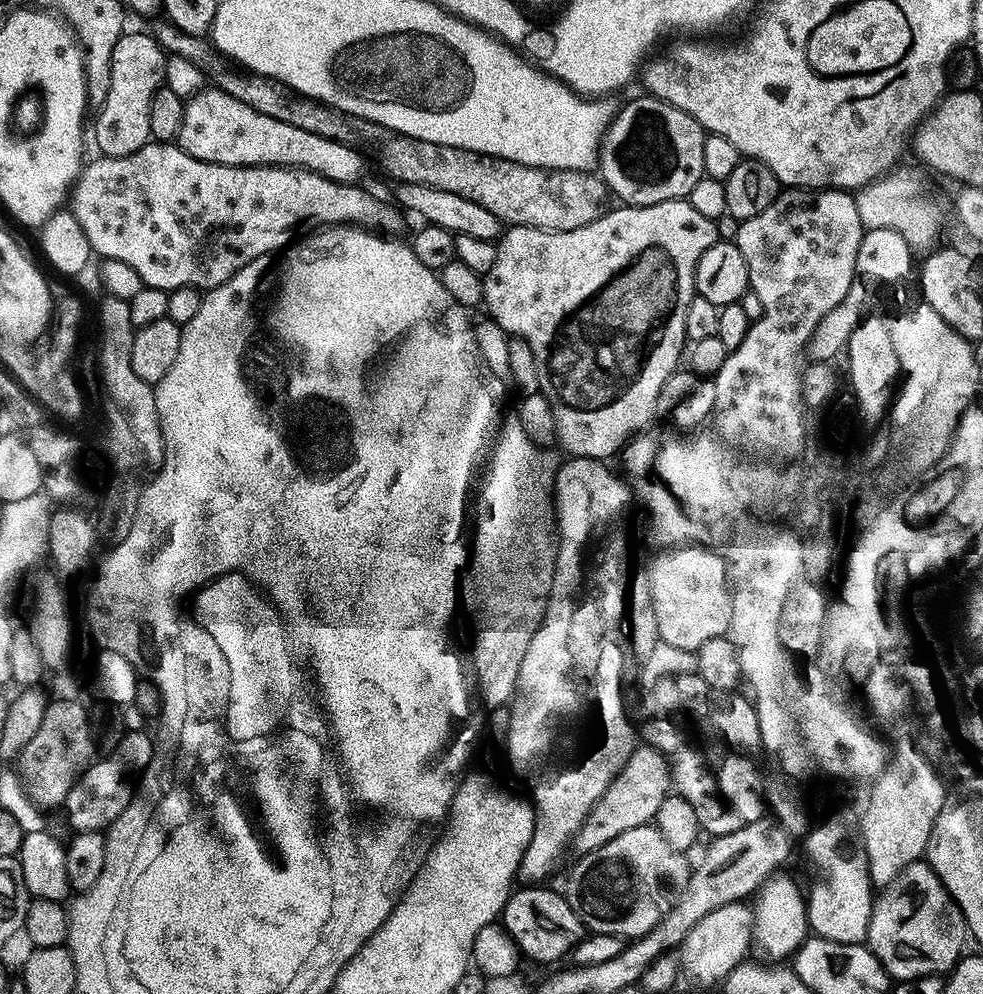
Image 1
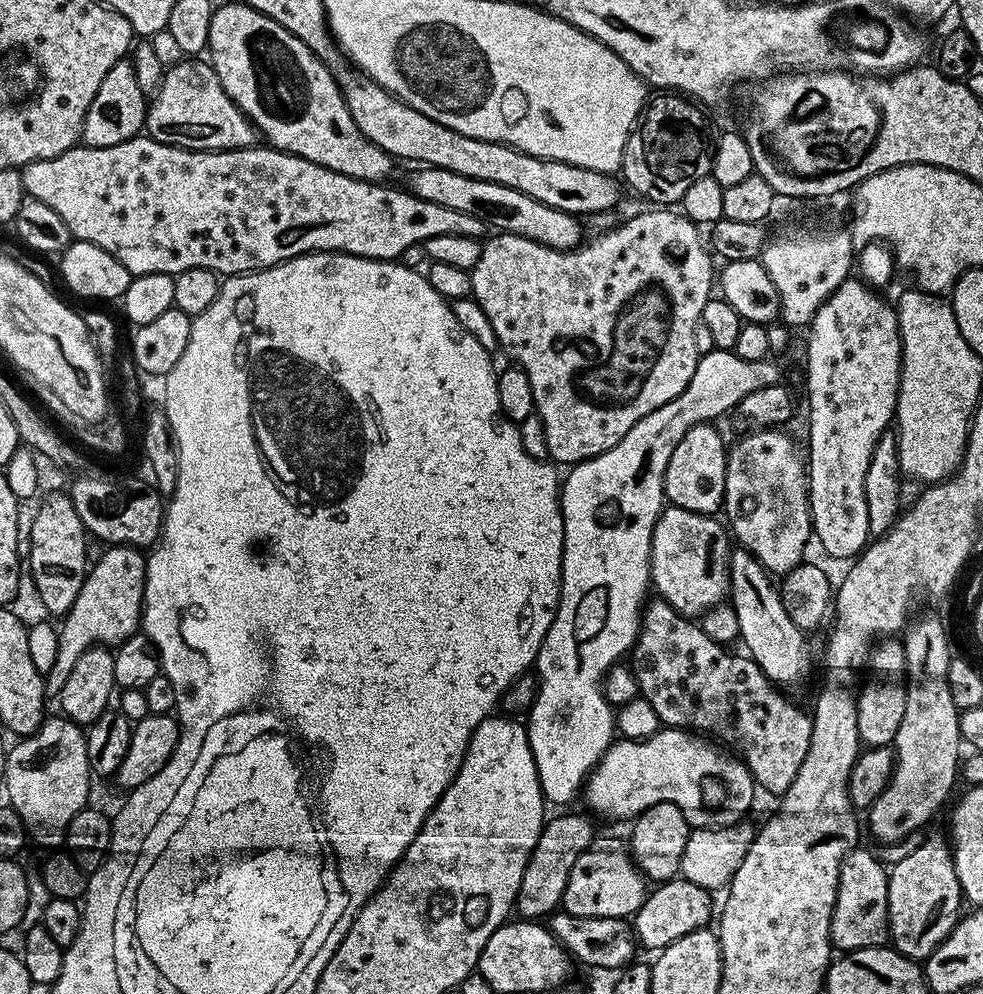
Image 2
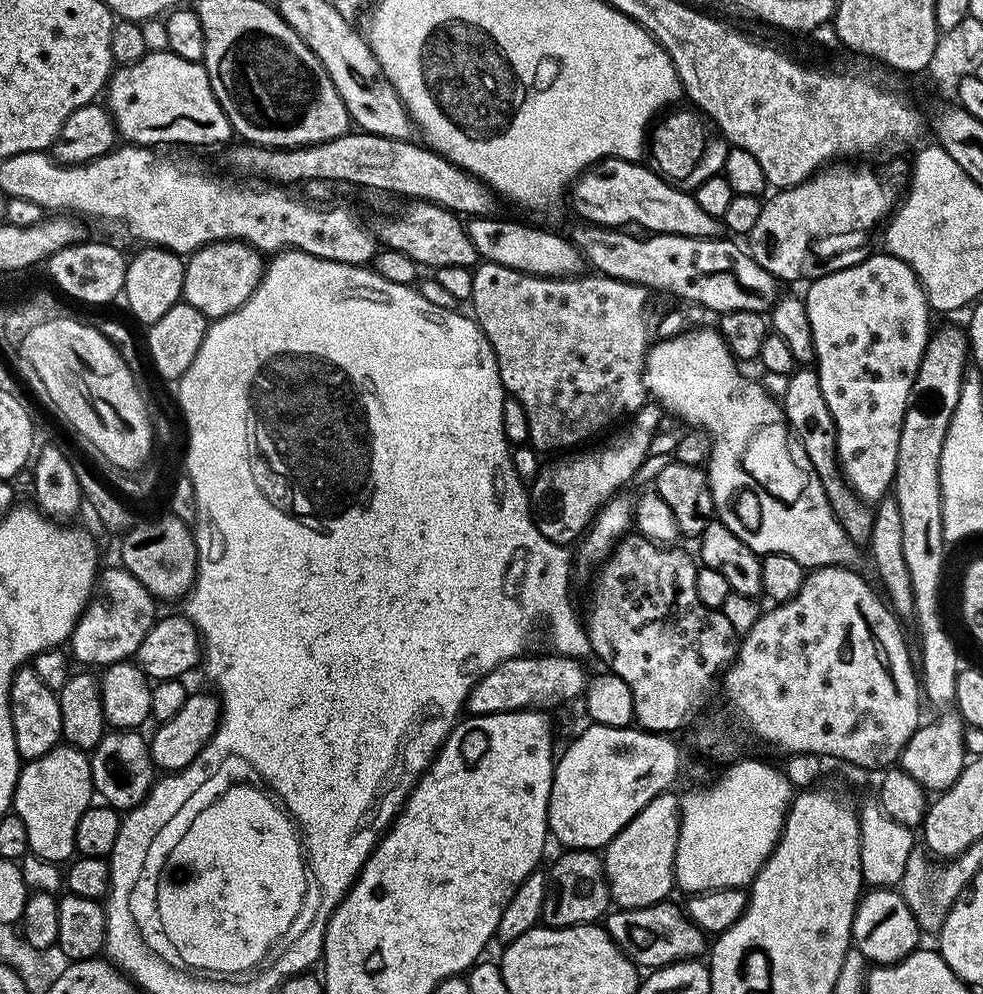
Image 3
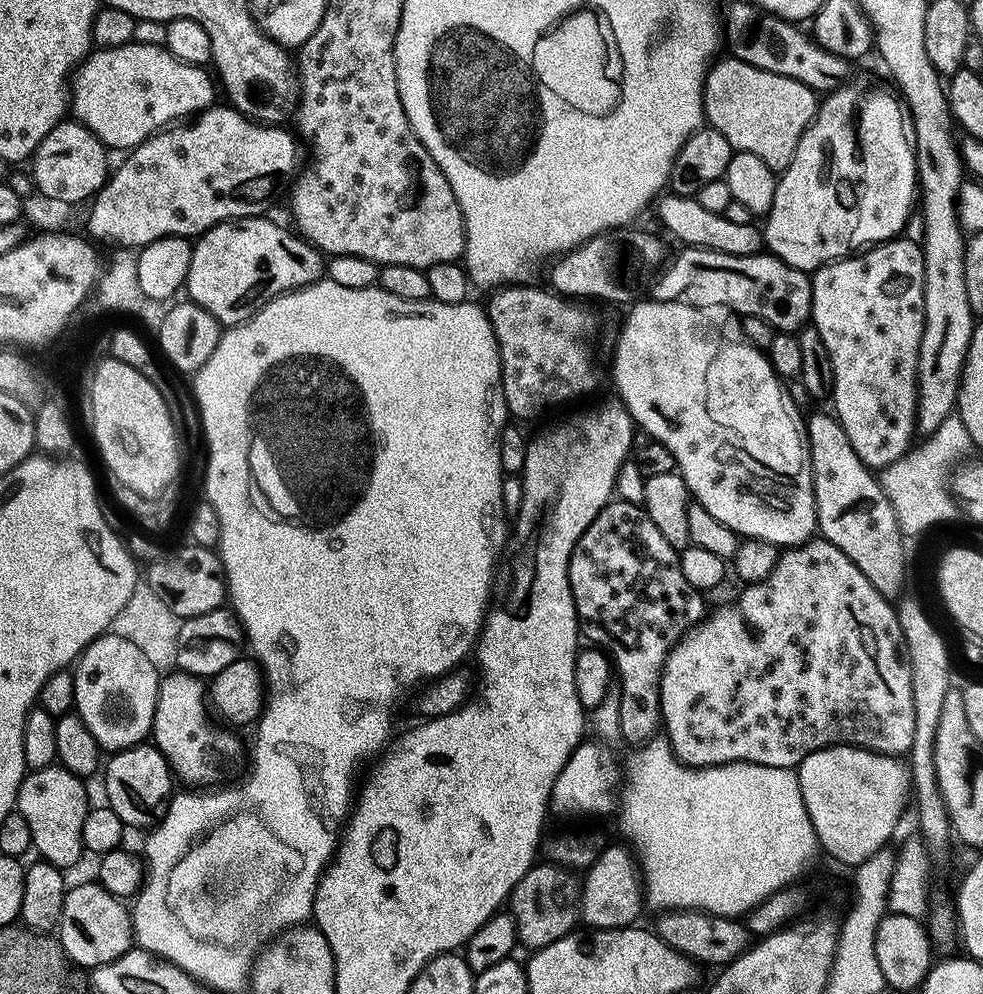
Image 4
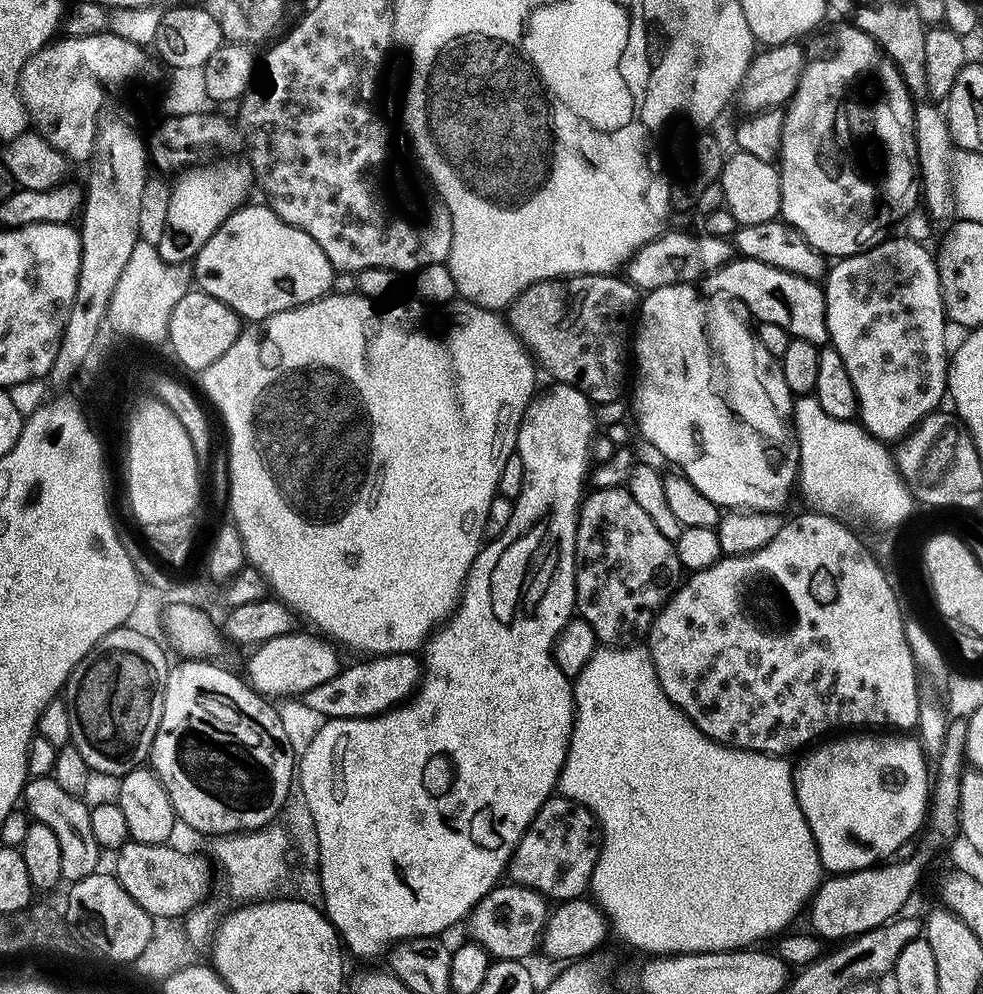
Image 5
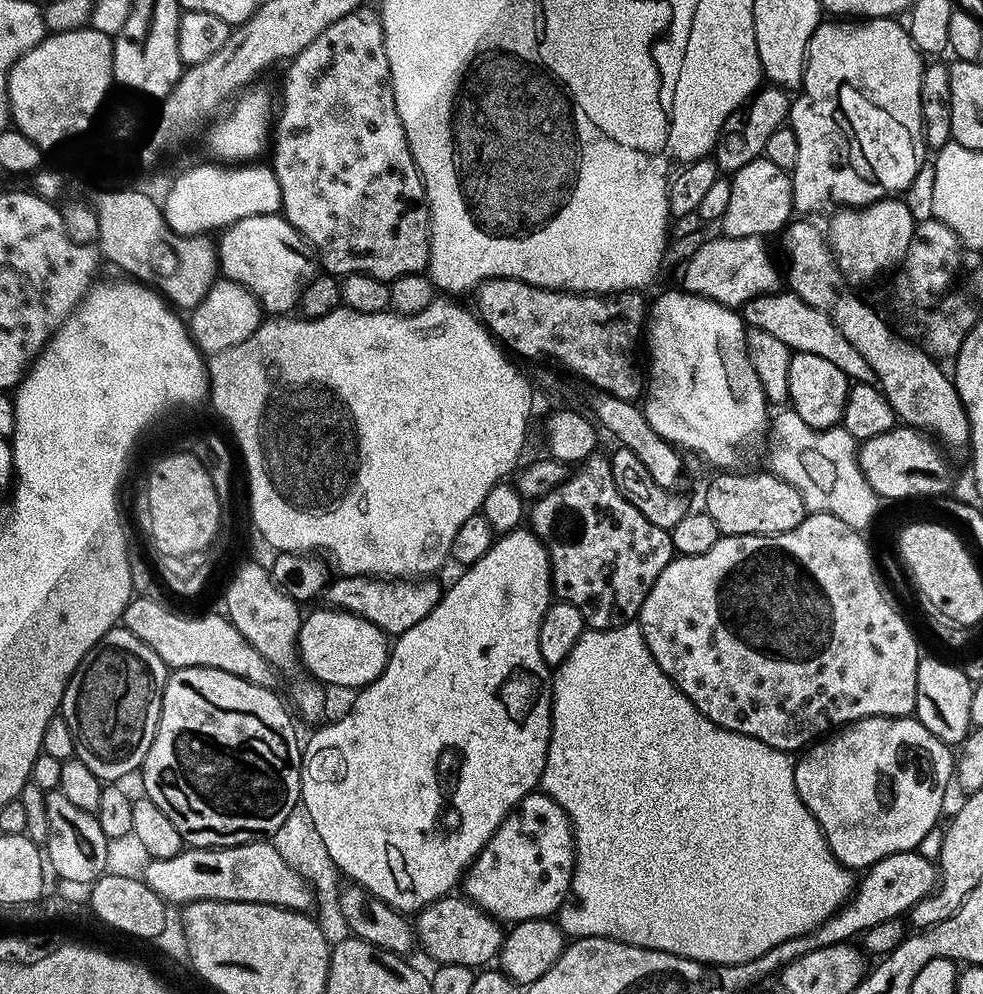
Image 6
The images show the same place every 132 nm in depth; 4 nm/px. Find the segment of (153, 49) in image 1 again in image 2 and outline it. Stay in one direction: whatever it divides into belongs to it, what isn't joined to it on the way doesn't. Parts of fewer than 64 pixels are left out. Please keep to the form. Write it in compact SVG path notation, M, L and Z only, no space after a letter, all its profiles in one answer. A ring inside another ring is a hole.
M131 59L119 60L114 66L110 66L110 74L102 78L102 86L98 86L98 94L94 94L90 110L86 110L86 118L80 131L83 147L118 146L118 142L126 142L141 135L146 128L148 106L149 101L142 94L138 87L138 78L134 76Z

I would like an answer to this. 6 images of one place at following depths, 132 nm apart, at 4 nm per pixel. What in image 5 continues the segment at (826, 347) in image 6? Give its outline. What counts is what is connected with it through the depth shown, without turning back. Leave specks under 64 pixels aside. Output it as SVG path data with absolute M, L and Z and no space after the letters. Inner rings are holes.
M733 258L717 272L705 276L702 284L709 293L719 294L736 301L737 304L743 304L749 317L755 318L760 324L782 326L782 330L786 330L789 337L805 339L817 346L829 343L826 298L823 287L815 280L778 270L766 262Z

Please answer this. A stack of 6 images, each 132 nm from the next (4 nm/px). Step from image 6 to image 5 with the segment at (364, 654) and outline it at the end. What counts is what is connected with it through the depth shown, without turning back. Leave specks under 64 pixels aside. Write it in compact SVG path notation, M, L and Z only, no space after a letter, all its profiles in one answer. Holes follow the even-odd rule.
M303 630L288 632L278 638L270 638L259 645L256 652L248 660L246 679L261 696L296 696L303 697L305 692L314 690L314 686L322 686L322 682L330 682L342 667L342 661L336 657L337 649L327 639L319 635L307 636Z

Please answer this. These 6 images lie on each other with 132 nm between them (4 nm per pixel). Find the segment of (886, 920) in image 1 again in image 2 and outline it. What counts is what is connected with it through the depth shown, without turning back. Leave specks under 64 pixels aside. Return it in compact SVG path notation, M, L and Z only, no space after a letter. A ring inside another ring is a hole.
M934 832L927 833L923 844L906 858L895 862L888 876L888 931L891 947L907 956L909 960L923 962L954 930L957 920L961 919L961 883L958 882L957 868L953 864L952 850L947 837Z

